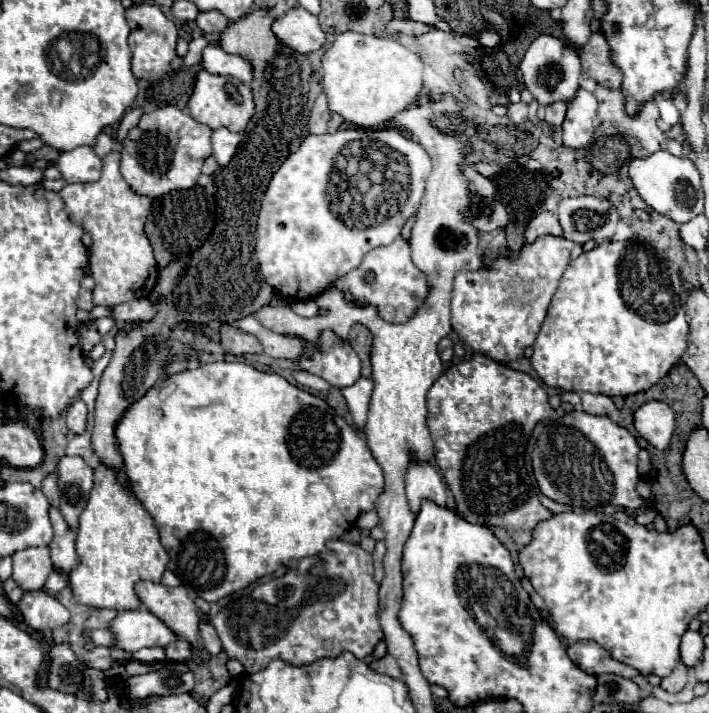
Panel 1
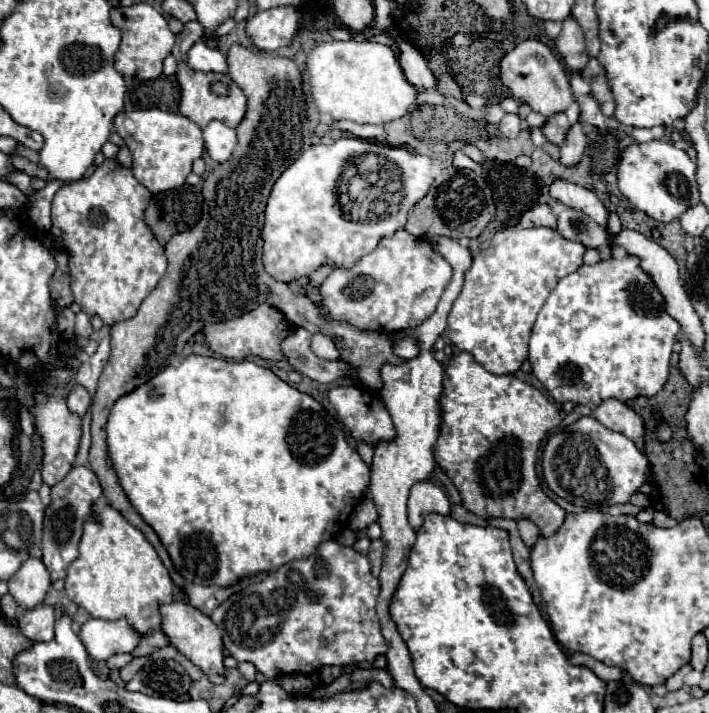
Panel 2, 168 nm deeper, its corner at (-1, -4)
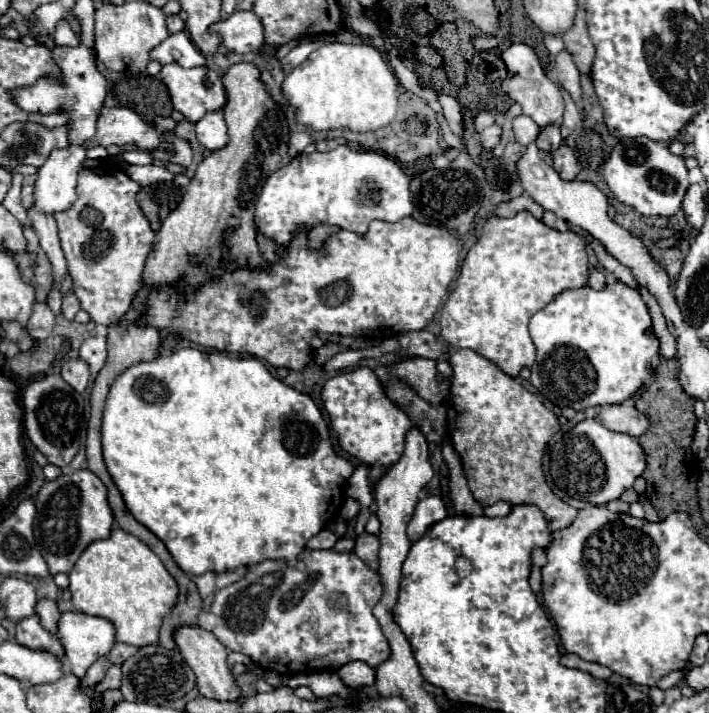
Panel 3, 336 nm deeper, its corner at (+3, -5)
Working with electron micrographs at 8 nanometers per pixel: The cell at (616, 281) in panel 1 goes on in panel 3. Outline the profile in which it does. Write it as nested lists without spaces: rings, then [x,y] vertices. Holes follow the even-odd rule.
[[[619,281],[607,285],[603,291],[595,291],[589,285],[563,291],[529,321],[529,333],[537,347],[537,359],[531,367],[529,381],[557,407],[573,407],[581,411],[595,405],[621,403],[633,397],[645,385],[645,381],[651,377],[651,363],[659,359],[659,341],[647,331],[649,327],[651,317],[641,295]]]

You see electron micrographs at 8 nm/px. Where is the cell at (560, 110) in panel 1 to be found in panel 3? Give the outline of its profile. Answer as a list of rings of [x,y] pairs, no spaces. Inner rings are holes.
[[[549,125],[545,129],[541,129],[535,145],[539,147],[539,151],[555,151],[561,145],[561,129],[555,125]]]

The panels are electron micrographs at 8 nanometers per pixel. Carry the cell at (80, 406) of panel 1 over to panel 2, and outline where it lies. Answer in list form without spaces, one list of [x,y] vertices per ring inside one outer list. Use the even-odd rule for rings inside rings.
[[[75,386],[71,390],[71,394],[67,396],[67,408],[71,408],[71,412],[75,412],[79,416],[85,416],[89,404],[91,404],[91,396],[87,394],[87,390],[83,386]]]

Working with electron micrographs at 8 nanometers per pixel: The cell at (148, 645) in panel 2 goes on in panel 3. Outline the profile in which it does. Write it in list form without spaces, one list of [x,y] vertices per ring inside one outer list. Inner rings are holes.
[[[115,643],[113,649],[105,655],[111,663],[115,665],[121,665],[125,659],[129,659],[131,655],[137,653],[137,647],[131,647],[131,645],[125,645],[125,643]]]

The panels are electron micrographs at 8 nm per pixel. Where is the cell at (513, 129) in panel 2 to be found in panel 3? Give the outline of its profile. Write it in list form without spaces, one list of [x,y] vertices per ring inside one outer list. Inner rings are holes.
[[[491,125],[485,131],[479,133],[479,141],[483,145],[485,151],[493,151],[493,147],[501,141],[501,127],[499,125]]]

